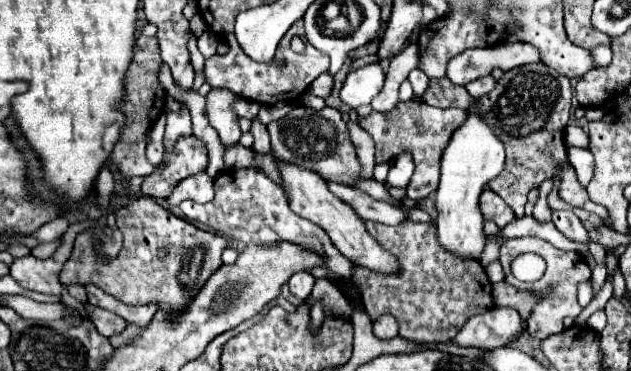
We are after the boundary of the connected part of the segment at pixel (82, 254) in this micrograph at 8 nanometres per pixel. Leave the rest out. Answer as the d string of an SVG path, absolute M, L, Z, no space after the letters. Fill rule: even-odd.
M141 197L125 207L119 207L115 217L117 227L125 237L119 255L109 261L101 259L94 249L99 236L88 230L79 233L71 259L59 273L61 285L93 283L127 305L145 305L157 301L159 309L177 313L195 297L195 293L205 285L207 277L211 277L211 273L223 265L221 253L229 245L225 237L203 231L193 223L179 219L151 197ZM159 251L167 251L167 257L159 259Z

